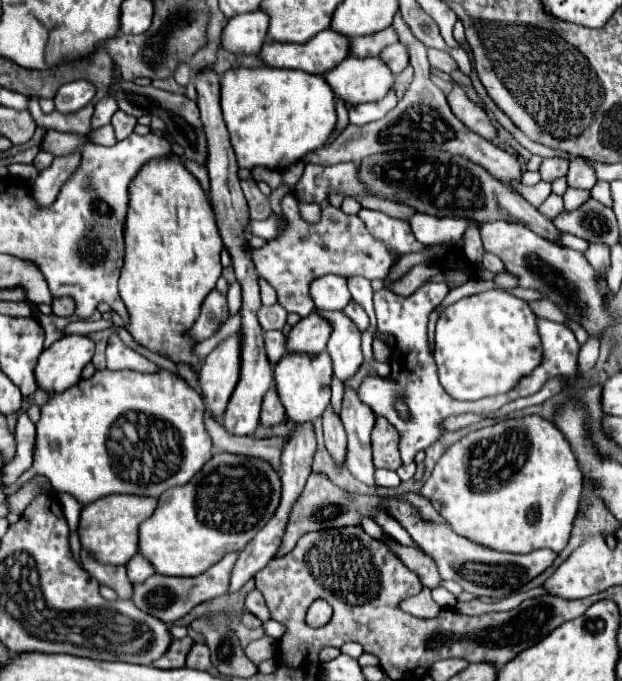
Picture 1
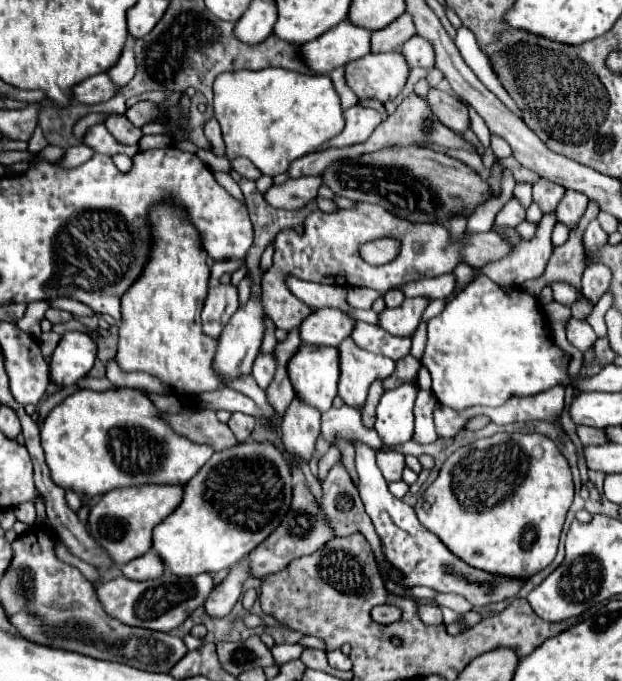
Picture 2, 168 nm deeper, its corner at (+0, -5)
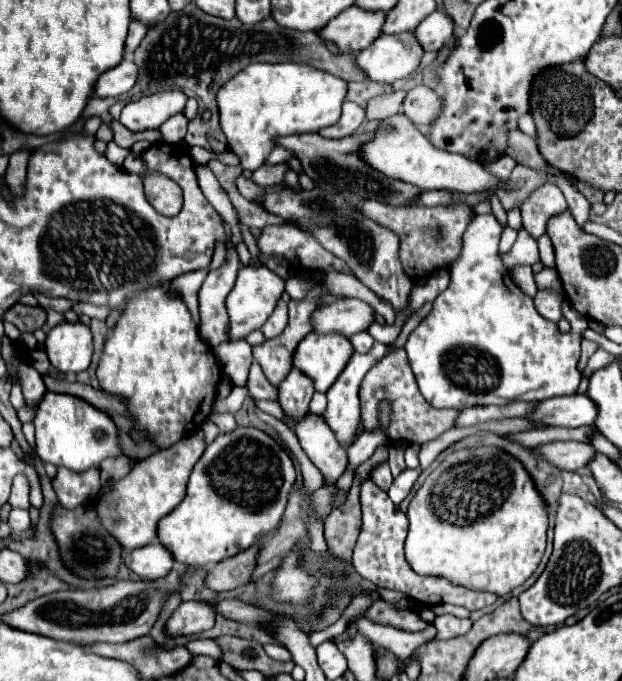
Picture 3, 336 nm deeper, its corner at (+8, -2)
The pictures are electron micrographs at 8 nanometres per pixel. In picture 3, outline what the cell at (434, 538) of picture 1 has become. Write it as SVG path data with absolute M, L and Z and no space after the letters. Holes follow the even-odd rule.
M369 478L363 480L359 498L361 498L361 510L363 510L363 526L353 552L353 568L361 578L373 582L377 588L399 590L421 604L433 604L433 606L441 602L449 602L449 604L465 606L467 610L479 610L483 606L493 604L499 598L497 594L491 594L491 592L477 592L465 586L457 586L443 576L419 576L415 570L411 570L403 550L405 538L407 538L407 516L399 510L399 506L391 502L387 492L383 492Z

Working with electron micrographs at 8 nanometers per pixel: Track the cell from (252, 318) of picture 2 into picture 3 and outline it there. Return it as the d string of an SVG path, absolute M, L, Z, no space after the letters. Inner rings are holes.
M243 266L239 270L235 288L229 292L227 296L227 314L229 314L229 340L243 340L245 336L249 336L255 330L261 330L261 326L265 324L265 320L271 316L277 300L281 298L285 290L285 280L279 278L275 272L271 272L269 268L255 268L255 266Z

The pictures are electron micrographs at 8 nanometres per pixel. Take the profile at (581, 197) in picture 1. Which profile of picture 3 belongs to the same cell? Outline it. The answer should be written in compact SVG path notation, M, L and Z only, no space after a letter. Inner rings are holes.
M543 234L539 240L539 252L541 252L541 260L545 266L553 266L553 244L551 244L551 238L547 234Z

